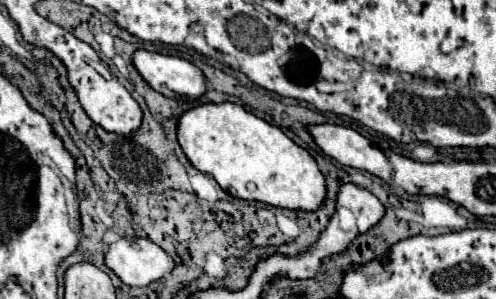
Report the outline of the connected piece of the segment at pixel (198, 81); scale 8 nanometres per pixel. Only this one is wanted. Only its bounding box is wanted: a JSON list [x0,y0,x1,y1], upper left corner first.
[133,49,205,99]

